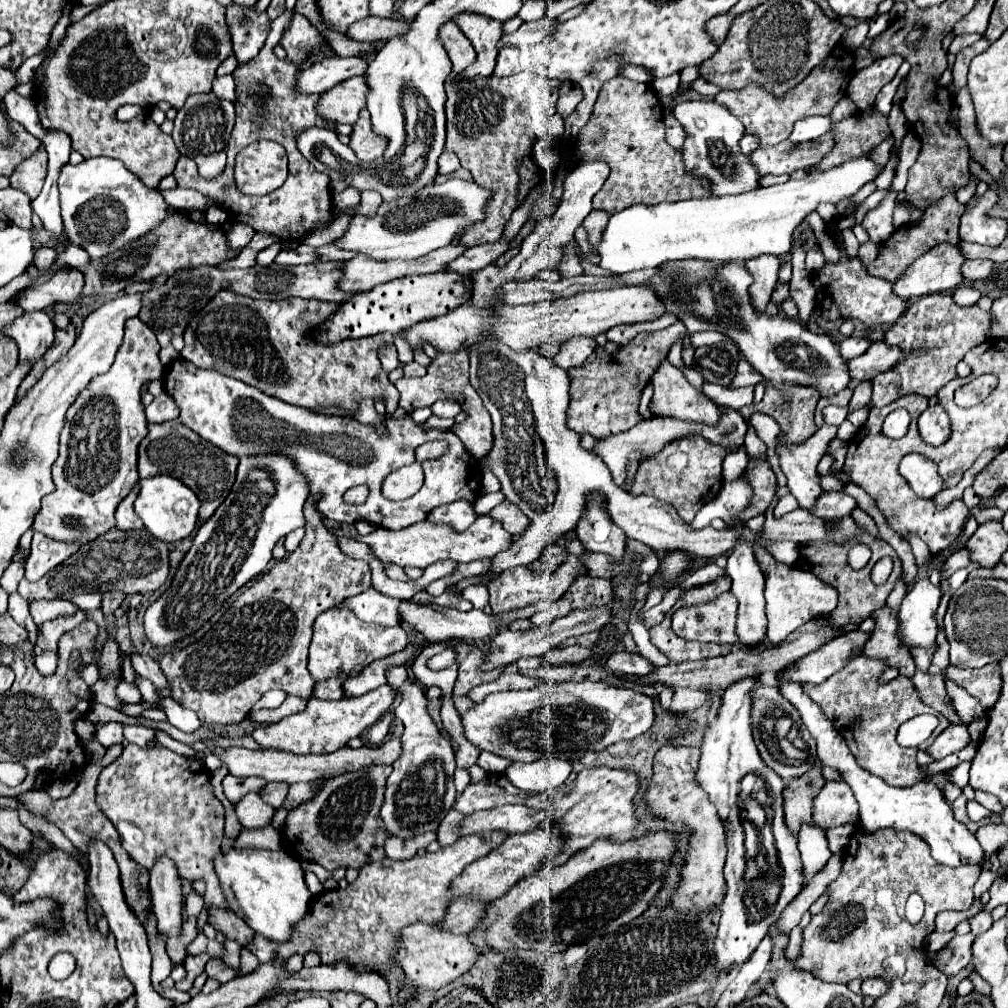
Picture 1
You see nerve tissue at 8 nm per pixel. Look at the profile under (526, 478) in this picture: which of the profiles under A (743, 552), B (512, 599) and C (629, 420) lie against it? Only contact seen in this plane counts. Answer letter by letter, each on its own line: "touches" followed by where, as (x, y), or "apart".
A: touches (737, 540)
B: touches (511, 568)
C: touches (568, 406)

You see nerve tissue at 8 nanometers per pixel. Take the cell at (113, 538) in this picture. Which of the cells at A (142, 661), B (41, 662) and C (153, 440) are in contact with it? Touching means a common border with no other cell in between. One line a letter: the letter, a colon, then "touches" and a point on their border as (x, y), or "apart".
A: apart
B: apart
C: apart

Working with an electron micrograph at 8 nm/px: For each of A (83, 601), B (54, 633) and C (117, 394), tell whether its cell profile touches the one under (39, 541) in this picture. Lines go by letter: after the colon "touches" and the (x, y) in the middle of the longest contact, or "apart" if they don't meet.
A: apart
B: apart
C: touches (56, 539)

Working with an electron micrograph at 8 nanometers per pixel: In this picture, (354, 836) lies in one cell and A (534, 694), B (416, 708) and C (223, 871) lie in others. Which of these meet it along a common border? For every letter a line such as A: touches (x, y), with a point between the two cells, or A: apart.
A: apart
B: touches (383, 801)
C: touches (290, 855)

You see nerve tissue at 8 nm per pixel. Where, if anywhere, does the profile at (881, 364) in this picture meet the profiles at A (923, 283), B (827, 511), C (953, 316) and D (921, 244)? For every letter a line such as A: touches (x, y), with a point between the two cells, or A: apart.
A: apart
B: apart
C: touches (888, 368)
D: apart

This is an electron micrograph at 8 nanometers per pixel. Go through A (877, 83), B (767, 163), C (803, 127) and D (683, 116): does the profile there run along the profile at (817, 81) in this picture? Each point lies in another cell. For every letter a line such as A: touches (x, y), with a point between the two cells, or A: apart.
A: touches (849, 82)
B: touches (773, 144)
C: touches (805, 117)
D: touches (731, 113)

